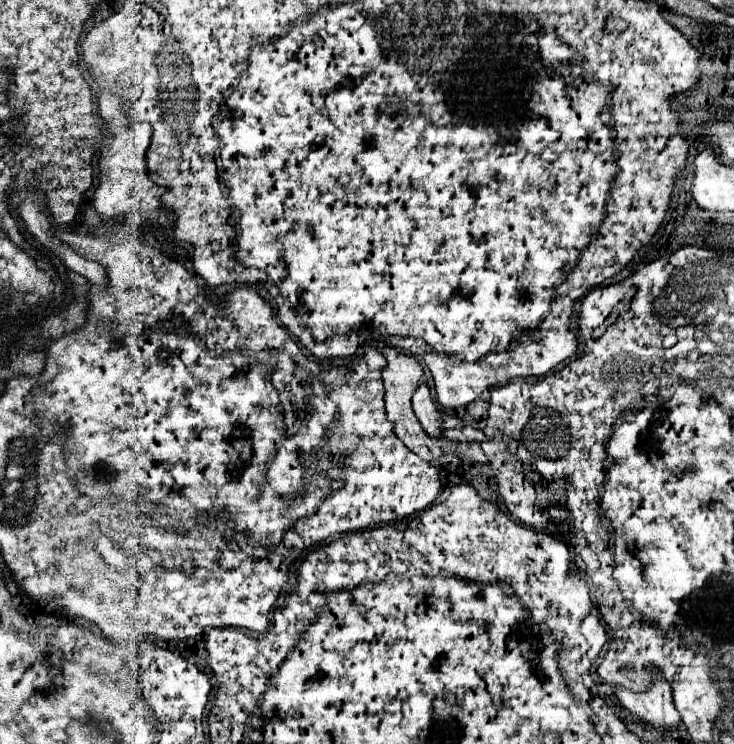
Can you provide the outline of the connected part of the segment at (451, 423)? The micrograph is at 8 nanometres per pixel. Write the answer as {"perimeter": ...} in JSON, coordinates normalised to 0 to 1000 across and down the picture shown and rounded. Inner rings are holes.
{"perimeter":[[[578,511],[572,513],[572,519],[569,519],[569,524],[567,524],[564,535],[561,535],[561,546],[564,546],[564,554],[567,554],[578,581],[583,586],[589,586],[589,589],[602,589],[602,581],[610,578],[610,575],[629,575],[627,562],[608,556],[605,551],[599,551],[589,540],[586,524],[583,524]]]}

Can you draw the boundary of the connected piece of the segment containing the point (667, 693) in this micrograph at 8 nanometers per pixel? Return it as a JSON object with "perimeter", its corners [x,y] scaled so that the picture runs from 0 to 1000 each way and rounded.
{"perimeter":[[[891,903],[891,909],[896,911],[896,917],[891,917],[891,922],[886,922],[877,933],[847,927],[847,922],[839,922],[837,933],[845,946],[875,970],[888,973],[891,978],[924,978],[929,962],[918,949],[916,927],[907,922],[899,906]]]}

